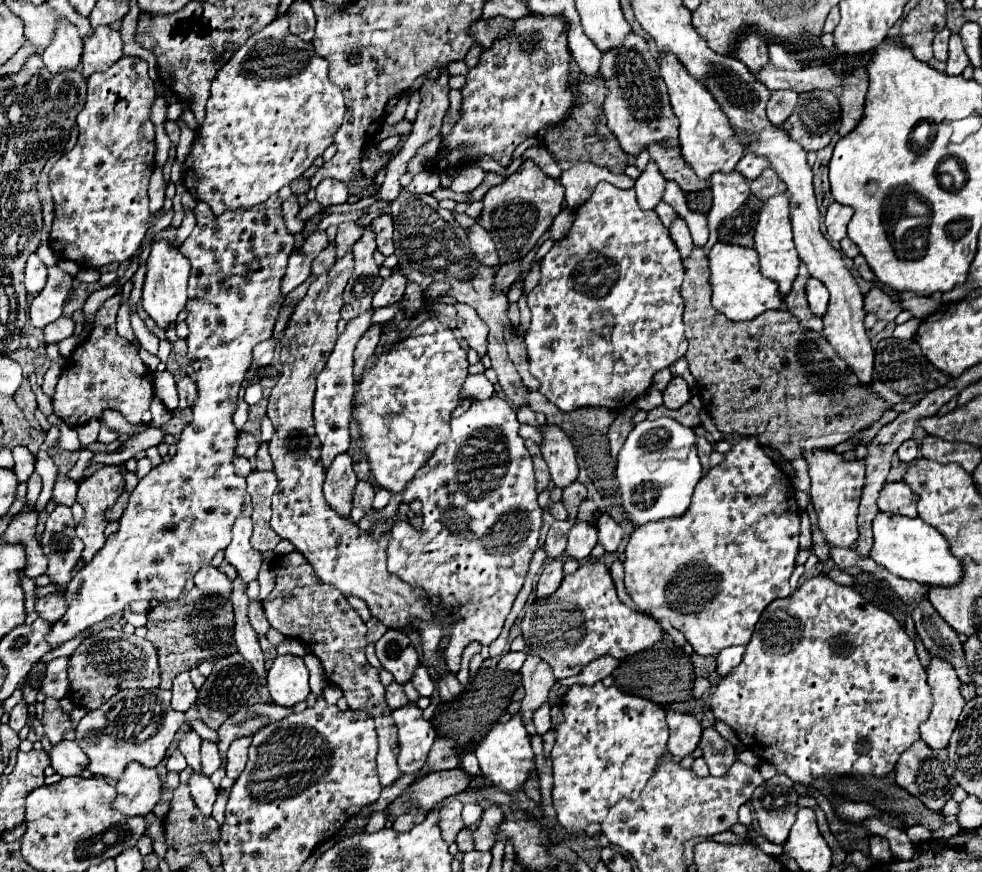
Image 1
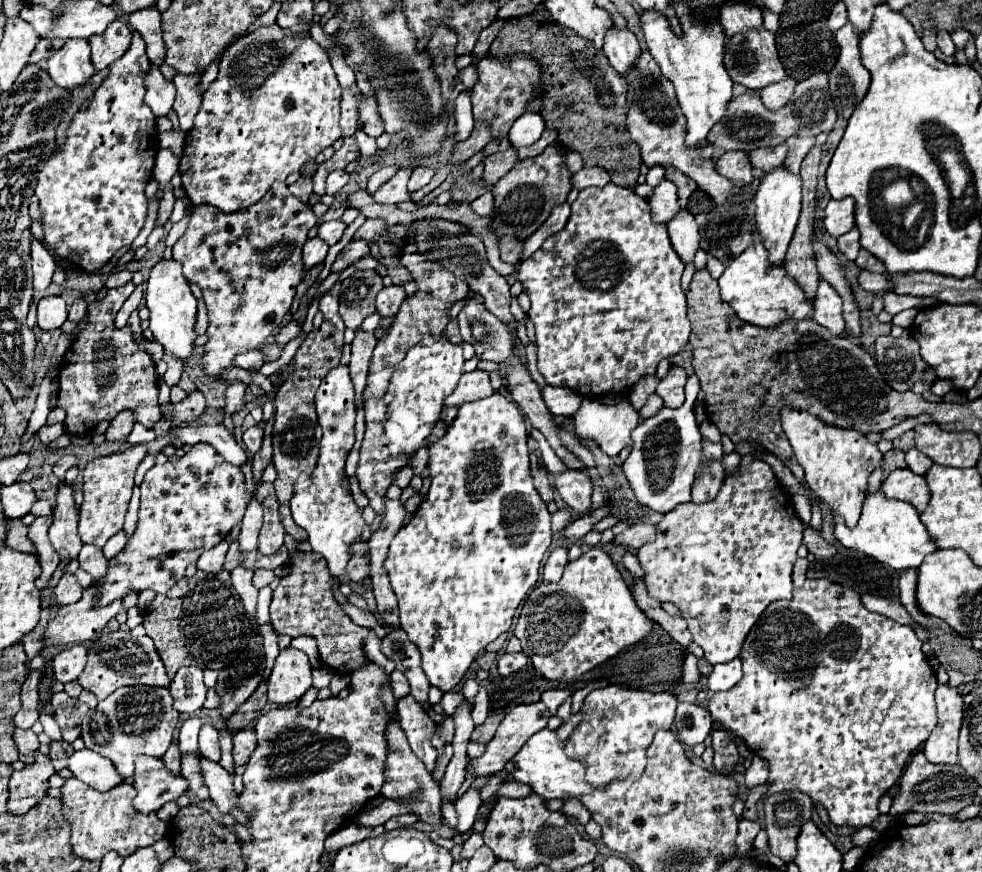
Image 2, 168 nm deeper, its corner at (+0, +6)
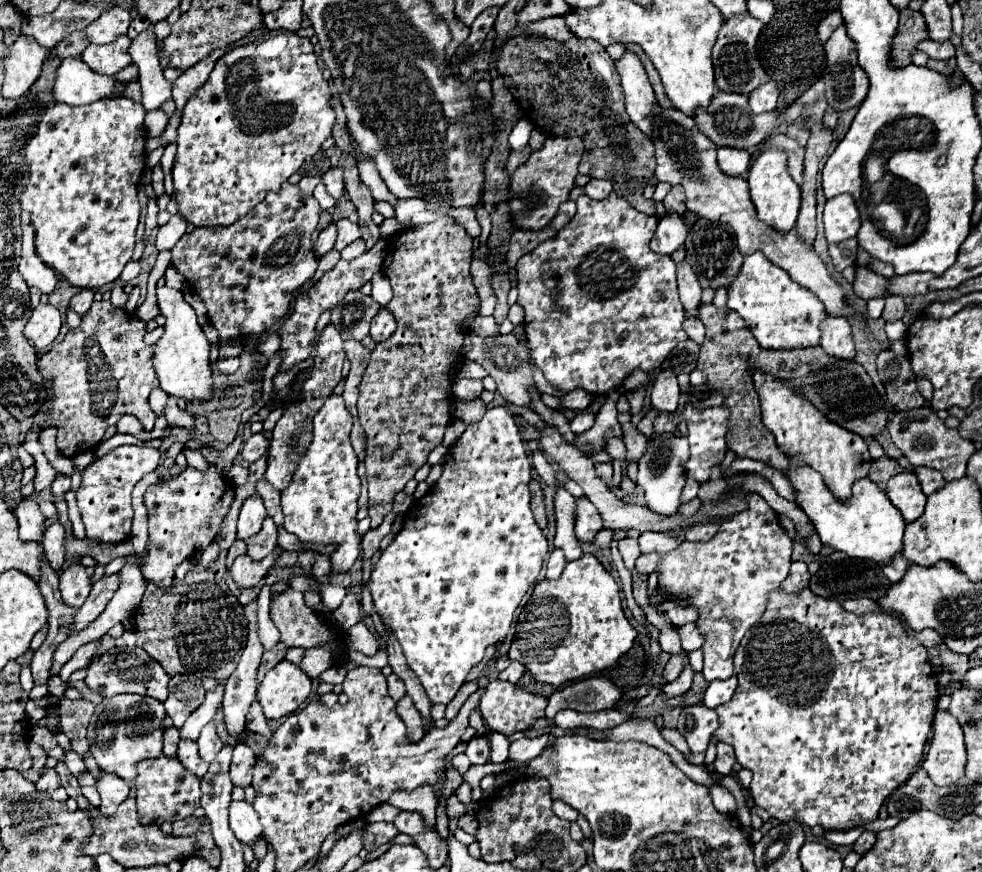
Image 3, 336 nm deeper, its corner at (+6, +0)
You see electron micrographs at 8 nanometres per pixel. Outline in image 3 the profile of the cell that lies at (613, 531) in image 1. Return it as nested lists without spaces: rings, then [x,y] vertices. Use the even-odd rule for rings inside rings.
[[[643,532],[637,542],[641,552],[671,552],[673,548],[677,548],[677,542],[681,540],[681,536],[667,536],[663,532]]]

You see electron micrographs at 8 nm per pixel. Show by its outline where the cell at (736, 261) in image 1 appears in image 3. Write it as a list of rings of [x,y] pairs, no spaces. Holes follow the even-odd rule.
[[[763,252],[745,256],[739,274],[727,290],[727,308],[735,310],[761,348],[805,348],[819,344],[819,322],[825,318],[821,300],[807,288],[795,284],[789,274],[771,264]]]

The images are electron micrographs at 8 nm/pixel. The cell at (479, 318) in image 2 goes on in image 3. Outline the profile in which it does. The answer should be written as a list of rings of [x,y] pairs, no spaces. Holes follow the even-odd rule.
[[[467,332],[465,334],[465,340],[463,340],[461,352],[463,352],[463,356],[467,360],[479,362],[487,370],[487,374],[497,382],[497,392],[507,402],[517,404],[517,406],[529,406],[531,404],[531,398],[527,394],[527,388],[533,384],[533,376],[531,376],[531,370],[529,370],[529,364],[527,364],[527,352],[525,352],[525,348],[521,348],[517,344],[515,334],[477,336],[473,332]]]

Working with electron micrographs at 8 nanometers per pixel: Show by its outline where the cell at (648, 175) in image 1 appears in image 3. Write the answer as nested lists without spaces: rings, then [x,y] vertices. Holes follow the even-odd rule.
[[[669,212],[659,218],[657,230],[655,230],[649,246],[657,254],[673,254],[679,246],[683,246],[685,236],[687,236],[687,228],[685,228],[681,216],[677,216],[675,212]]]

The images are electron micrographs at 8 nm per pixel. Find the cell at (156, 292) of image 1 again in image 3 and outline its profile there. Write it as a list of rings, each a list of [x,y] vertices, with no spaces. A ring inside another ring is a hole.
[[[169,286],[157,288],[157,306],[165,318],[163,336],[153,344],[153,366],[157,370],[159,386],[177,398],[185,400],[207,400],[211,398],[211,362],[209,362],[209,342],[197,324],[195,310],[185,302],[179,290]]]

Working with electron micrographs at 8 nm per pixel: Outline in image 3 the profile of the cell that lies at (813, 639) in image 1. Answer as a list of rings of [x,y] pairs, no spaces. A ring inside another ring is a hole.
[[[803,588],[799,594],[785,594],[783,590],[769,594],[769,604],[761,620],[743,636],[737,652],[735,652],[735,674],[739,678],[739,686],[729,700],[729,704],[721,704],[715,708],[719,716],[719,728],[715,730],[715,738],[727,742],[735,748],[737,762],[743,768],[753,772],[751,780],[751,796],[755,804],[769,812],[771,818],[777,820],[801,820],[807,826],[823,826],[825,830],[851,830],[855,826],[877,820],[879,808],[883,800],[905,782],[921,762],[923,746],[929,736],[929,728],[933,722],[933,714],[937,710],[937,680],[927,658],[927,650],[917,640],[909,638],[903,622],[889,612],[869,612],[861,618],[847,612],[837,600],[821,598],[813,594],[809,588]]]

